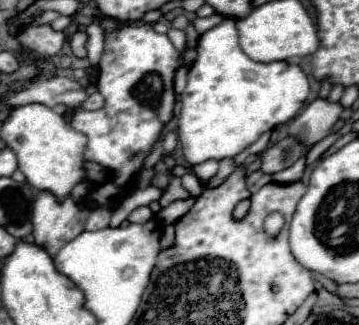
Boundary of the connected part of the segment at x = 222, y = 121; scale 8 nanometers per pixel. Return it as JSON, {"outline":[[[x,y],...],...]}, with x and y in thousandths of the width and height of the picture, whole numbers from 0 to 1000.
{"outline":[[[627,55],[616,74],[604,74],[599,86],[577,92],[560,117],[554,117],[554,135],[549,135],[549,185],[538,191],[532,215],[526,215],[526,246],[521,246],[521,271],[510,277],[510,289],[499,295],[504,308],[504,351],[499,351],[499,388],[493,388],[493,406],[499,406],[499,431],[504,431],[504,449],[510,449],[510,474],[521,486],[521,498],[532,511],[543,505],[560,505],[571,492],[621,492],[621,486],[649,486],[655,474],[666,474],[671,462],[682,462],[699,437],[710,437],[733,406],[744,400],[760,400],[783,382],[799,382],[816,357],[833,351],[833,338],[844,332],[850,308],[861,295],[861,240],[850,234],[850,222],[838,215],[833,197],[811,197],[811,191],[788,191],[788,185],[772,185],[772,191],[710,191],[699,185],[688,166],[677,166],[677,154],[666,148],[666,129],[660,129],[660,86],[655,86],[655,68],[643,55]]]}

